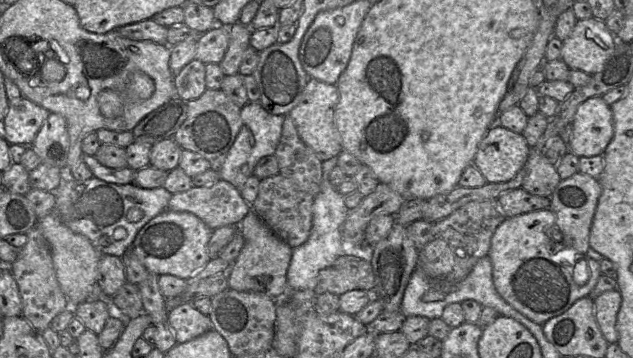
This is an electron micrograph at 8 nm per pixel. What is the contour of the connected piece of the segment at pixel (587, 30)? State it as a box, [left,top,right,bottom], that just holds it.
[561,17,617,76]

